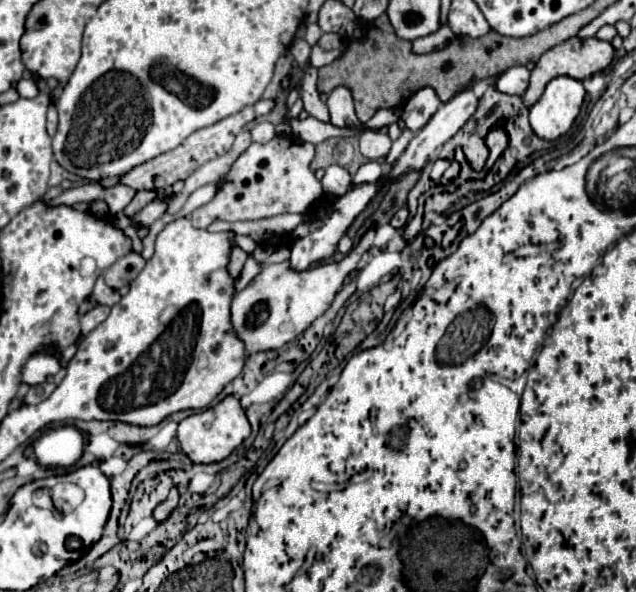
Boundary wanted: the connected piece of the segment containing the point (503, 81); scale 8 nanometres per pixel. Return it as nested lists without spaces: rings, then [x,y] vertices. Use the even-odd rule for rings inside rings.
[[[511,67],[497,79],[497,89],[509,95],[523,95],[529,83],[529,69],[527,67]]]

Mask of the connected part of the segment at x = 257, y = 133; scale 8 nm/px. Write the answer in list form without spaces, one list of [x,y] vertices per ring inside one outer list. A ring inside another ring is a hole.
[[[263,121],[263,123],[259,123],[259,125],[255,125],[255,127],[251,129],[251,135],[253,135],[253,141],[257,141],[257,143],[267,143],[267,141],[271,141],[277,133],[275,133],[275,127],[273,127],[269,121]]]

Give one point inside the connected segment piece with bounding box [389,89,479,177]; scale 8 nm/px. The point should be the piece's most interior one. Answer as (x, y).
(451, 116)

